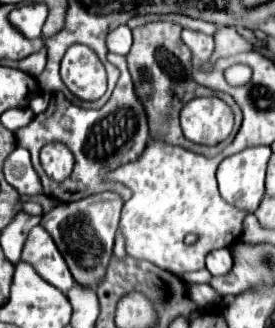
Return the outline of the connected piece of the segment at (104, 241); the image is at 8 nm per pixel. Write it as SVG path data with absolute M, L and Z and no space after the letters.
M100 193L96 197L86 197L84 201L76 201L68 205L60 203L48 215L42 215L40 225L52 235L58 251L62 253L78 285L96 289L98 283L104 279L112 257L114 237L120 221L120 209L122 209L122 201L116 193Z

